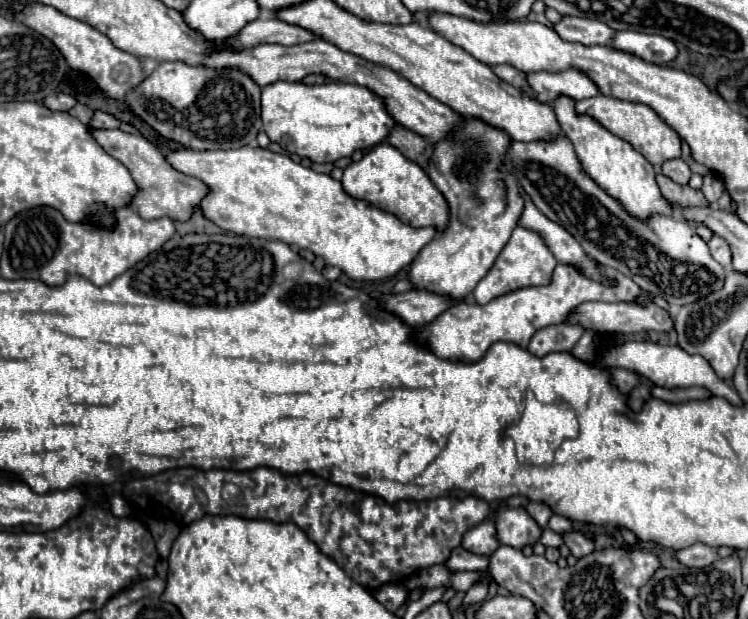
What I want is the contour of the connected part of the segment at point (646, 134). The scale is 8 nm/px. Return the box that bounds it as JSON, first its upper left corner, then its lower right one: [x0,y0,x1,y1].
[577,94,681,168]

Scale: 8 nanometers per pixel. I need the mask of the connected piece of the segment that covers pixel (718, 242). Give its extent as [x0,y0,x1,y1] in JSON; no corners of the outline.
[707,236,731,268]

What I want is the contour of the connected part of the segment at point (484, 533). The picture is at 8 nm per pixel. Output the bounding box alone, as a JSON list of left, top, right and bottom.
[463,520,499,556]

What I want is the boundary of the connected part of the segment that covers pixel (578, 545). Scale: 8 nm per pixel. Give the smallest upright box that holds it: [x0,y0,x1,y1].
[563,532,595,558]

